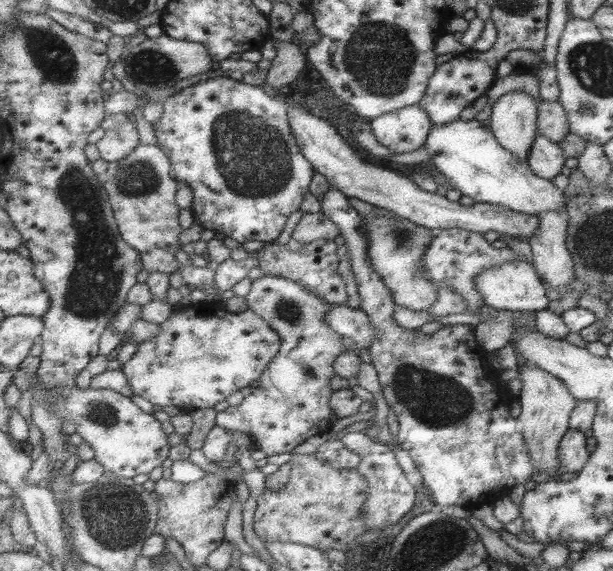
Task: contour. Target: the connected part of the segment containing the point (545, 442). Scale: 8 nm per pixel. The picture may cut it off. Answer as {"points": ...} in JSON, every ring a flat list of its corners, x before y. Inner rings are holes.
{"points":[[518,359,517,380,521,381,521,392,516,398,521,405,521,414,516,420,528,450,528,456,531,457,536,472,547,472,548,479,550,476,561,475,561,472,558,472,558,458,556,458,558,442,568,429,569,416,577,401,563,386,563,382,539,370,537,366,527,364,527,361]]}

